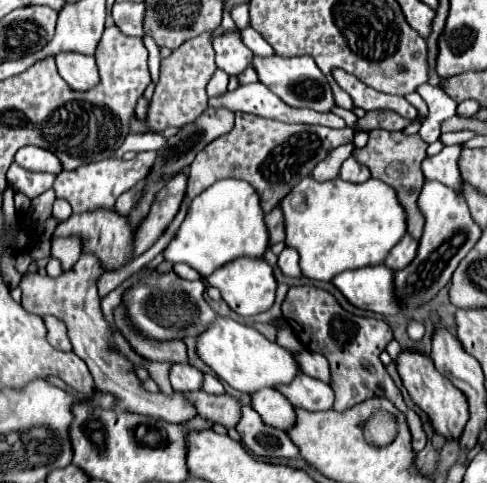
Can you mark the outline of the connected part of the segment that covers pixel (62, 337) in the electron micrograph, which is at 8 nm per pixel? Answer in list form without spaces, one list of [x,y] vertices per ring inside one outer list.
[[[46,315],[44,317],[46,321],[46,327],[48,327],[48,343],[60,351],[72,351],[72,343],[68,339],[68,333],[66,333],[66,327],[60,319],[52,317],[52,315]]]

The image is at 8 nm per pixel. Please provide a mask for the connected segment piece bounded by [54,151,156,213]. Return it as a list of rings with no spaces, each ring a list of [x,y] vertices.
[[[142,151],[134,159],[104,159],[98,163],[86,163],[84,167],[78,167],[76,171],[62,171],[54,181],[54,191],[58,197],[66,199],[72,205],[74,213],[92,211],[96,207],[114,207],[116,199],[134,187],[140,179],[148,177],[148,171],[152,171],[156,163],[156,151]]]

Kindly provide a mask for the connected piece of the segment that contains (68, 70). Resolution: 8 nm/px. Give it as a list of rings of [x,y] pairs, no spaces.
[[[58,53],[56,65],[62,79],[76,91],[88,91],[100,81],[94,57],[82,53]]]

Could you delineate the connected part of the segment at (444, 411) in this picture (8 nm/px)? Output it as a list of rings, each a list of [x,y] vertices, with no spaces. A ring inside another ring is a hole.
[[[402,351],[396,357],[396,369],[398,369],[398,375],[400,375],[406,391],[414,399],[414,403],[424,413],[428,413],[428,417],[434,425],[434,431],[442,433],[444,437],[448,437],[448,435],[458,437],[462,433],[464,425],[468,423],[468,415],[470,415],[466,395],[456,385],[452,385],[452,381],[446,375],[440,375],[436,371],[436,365],[432,365],[432,359],[428,355],[422,355],[418,351]]]

